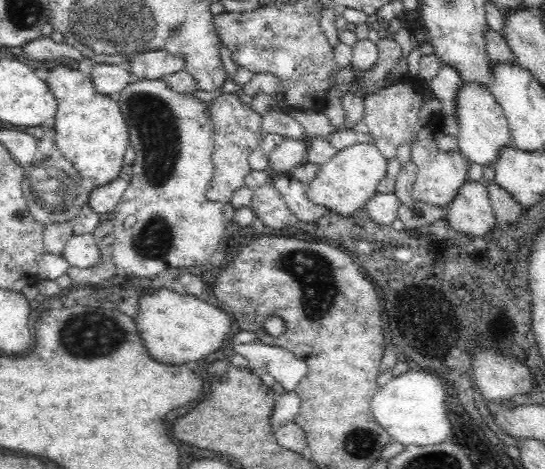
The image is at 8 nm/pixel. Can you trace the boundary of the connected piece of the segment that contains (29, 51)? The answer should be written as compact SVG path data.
M41 36L19 46L23 50L23 56L35 62L45 62L54 58L69 58L69 60L83 60L83 55L69 43L57 43L51 37Z

